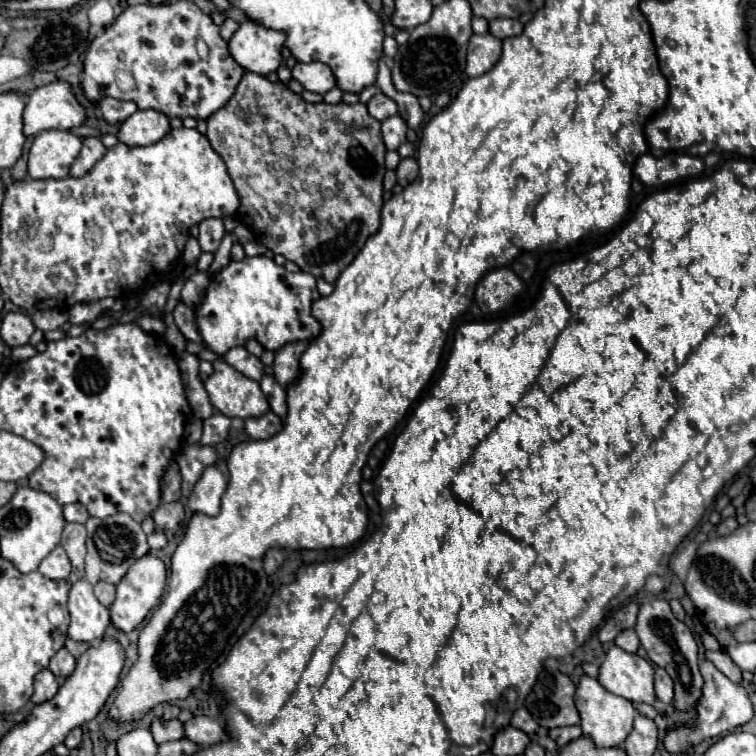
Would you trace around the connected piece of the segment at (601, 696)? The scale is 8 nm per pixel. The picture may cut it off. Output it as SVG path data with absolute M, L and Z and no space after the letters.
M584 675L578 683L578 689L576 689L576 695L574 695L574 701L576 701L576 709L580 713L580 725L582 725L582 731L586 737L590 737L594 741L596 747L600 749L606 749L606 747L622 747L630 729L632 729L632 721L636 717L636 709L634 709L634 703L630 703L628 699L624 697L618 697L610 691L606 691L598 679L592 679L588 675Z

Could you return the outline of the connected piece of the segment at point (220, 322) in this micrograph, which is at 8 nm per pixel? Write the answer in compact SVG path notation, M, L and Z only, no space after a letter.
M264 255L230 261L228 267L212 275L206 297L196 311L198 331L208 349L224 355L230 347L256 339L264 349L278 351L288 343L314 341L322 325L312 317L312 303L320 299L316 279L310 273L290 273Z

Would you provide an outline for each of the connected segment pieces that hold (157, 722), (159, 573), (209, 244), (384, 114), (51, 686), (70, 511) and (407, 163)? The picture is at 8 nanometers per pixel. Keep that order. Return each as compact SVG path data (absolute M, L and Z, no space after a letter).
M158 717L150 725L150 733L152 733L152 737L154 737L154 741L158 745L160 743L166 743L166 741L176 741L176 739L182 739L184 737L184 729L182 729L182 723L178 719L162 721Z
M150 553L142 559L138 559L128 569L128 573L122 577L122 581L116 585L116 599L110 605L110 617L112 617L114 627L122 633L132 633L146 619L146 615L152 611L152 607L158 605L164 587L166 587L166 567L164 567L164 563Z
M206 219L202 221L200 225L200 235L198 235L198 241L200 241L200 247L202 251L206 253L214 253L220 245L220 241L224 239L226 231L224 231L224 225L222 225L222 219Z
M376 93L376 95L368 101L368 113L370 113L374 119L384 121L384 119L388 119L388 117L392 117L392 115L398 113L398 105L396 105L394 99L386 97L384 93Z
M42 669L36 677L34 677L34 693L32 693L32 703L44 703L50 701L58 691L58 681L56 677L48 671Z
M72 503L72 505L64 505L64 519L66 521L74 521L74 523L86 523L88 521L88 513L84 509L84 505L80 503Z
M408 157L408 159L402 159L398 169L396 169L396 177L398 177L398 183L402 187L406 187L410 181L414 181L418 177L418 163L414 157Z

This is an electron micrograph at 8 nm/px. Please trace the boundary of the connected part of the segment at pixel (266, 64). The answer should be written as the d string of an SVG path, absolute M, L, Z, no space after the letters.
M246 19L230 39L232 57L246 69L258 75L268 75L278 69L282 61L282 47L286 41L284 31L268 29L258 21Z

